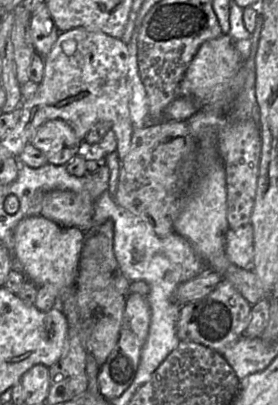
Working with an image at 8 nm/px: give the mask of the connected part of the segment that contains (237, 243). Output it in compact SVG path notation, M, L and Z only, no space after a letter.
M251 222L237 229L228 229L225 253L236 266L243 269L252 269L254 235Z

